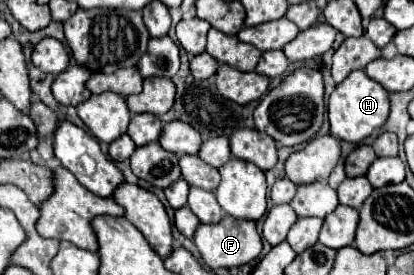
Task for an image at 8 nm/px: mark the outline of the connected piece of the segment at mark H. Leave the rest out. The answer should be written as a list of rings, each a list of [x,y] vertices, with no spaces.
[[[353,71],[343,83],[339,83],[329,95],[327,103],[331,135],[341,141],[359,143],[373,133],[373,129],[381,127],[389,117],[389,91],[381,87],[375,79],[367,77],[365,71]]]

